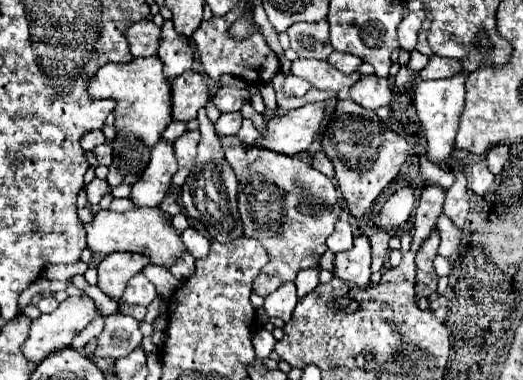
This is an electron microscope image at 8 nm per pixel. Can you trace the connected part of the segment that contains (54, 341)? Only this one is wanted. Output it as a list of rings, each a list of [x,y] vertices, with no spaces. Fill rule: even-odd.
[[[82,293],[80,297],[68,297],[66,301],[62,301],[58,305],[58,309],[54,313],[48,315],[40,315],[38,319],[32,321],[32,329],[30,329],[30,337],[26,339],[26,343],[22,345],[22,353],[26,355],[26,359],[32,359],[34,363],[40,363],[44,357],[48,357],[54,349],[58,347],[66,347],[70,345],[70,341],[96,317],[102,317],[102,313],[98,311],[96,303]]]

